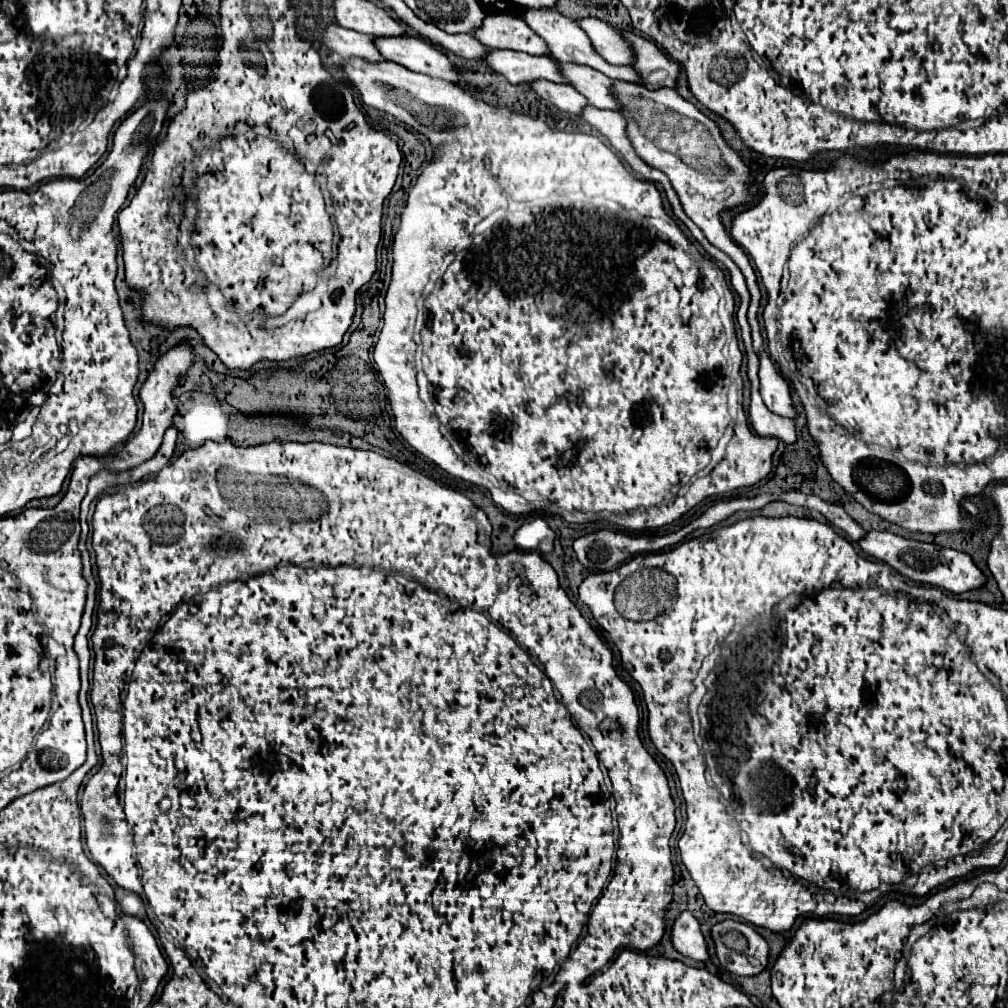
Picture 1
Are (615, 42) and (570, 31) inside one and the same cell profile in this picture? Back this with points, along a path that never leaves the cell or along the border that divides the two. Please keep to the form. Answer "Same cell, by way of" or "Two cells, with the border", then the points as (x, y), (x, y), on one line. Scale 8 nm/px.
Two cells, with the border (578, 21), (578, 24), (590, 37), (594, 50), (607, 63), (613, 65), (633, 65)

